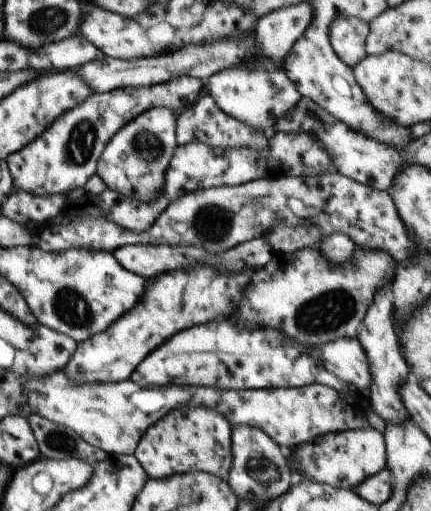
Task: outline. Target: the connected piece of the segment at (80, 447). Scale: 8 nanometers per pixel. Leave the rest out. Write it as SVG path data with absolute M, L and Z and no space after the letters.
M30 414L26 419L43 458L56 461L77 458L89 465L94 465L103 461L108 455L102 449L83 441L69 428L51 423L40 415Z

